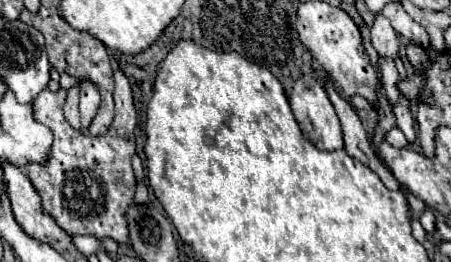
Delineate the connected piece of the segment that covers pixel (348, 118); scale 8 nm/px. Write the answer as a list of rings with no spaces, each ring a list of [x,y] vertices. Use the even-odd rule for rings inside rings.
[[[327,81],[327,93],[329,93],[329,99],[339,115],[339,121],[341,121],[341,127],[343,127],[343,137],[345,137],[345,151],[353,157],[353,159],[359,159],[363,161],[371,171],[375,171],[379,175],[379,179],[383,181],[383,185],[391,191],[397,191],[399,189],[399,183],[397,179],[391,175],[389,169],[385,169],[381,165],[381,161],[377,159],[373,147],[371,147],[371,141],[355,113],[355,109],[349,105],[347,99],[343,99],[337,89],[333,87],[331,81]]]

